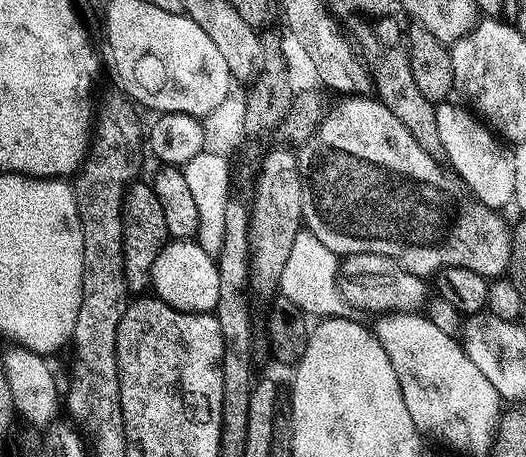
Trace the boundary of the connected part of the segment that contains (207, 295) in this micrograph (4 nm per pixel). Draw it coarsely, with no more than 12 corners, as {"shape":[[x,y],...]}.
{"shape":[[171,239],[149,270],[154,296],[182,313],[218,307],[216,258]]}

